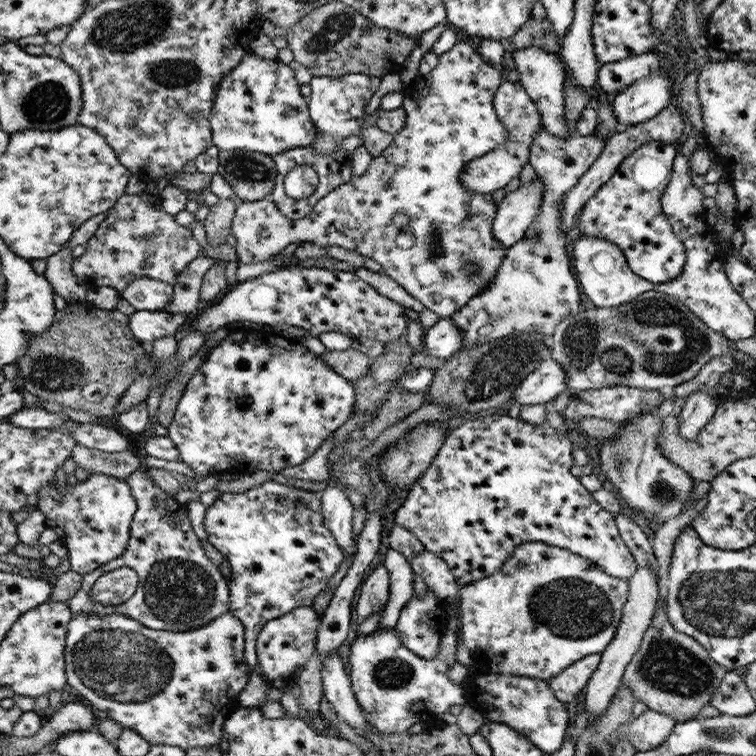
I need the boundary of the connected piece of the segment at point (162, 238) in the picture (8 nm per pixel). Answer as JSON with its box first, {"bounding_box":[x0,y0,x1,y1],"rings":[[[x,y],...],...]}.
{"bounding_box":[73,194,200,293],"rings":[[[150,194],[127,195],[110,209],[108,218],[97,227],[94,236],[85,244],[83,256],[73,258],[73,272],[88,289],[110,286],[122,293],[138,278],[176,284],[184,268],[195,261],[200,244],[190,228],[180,226],[172,213],[164,210],[162,199]]]}

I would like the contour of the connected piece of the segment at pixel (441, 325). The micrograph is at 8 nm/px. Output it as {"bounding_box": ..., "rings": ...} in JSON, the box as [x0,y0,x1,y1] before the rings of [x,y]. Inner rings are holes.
{"bounding_box":[422,317,464,360],"rings":[[[441,317],[436,324],[424,330],[422,354],[444,360],[459,351],[464,344],[464,331],[450,317]]]}

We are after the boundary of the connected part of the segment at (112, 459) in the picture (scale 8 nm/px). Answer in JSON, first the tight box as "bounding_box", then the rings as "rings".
{"bounding_box":[72,445,144,480],"rings":[[[75,445],[72,458],[77,466],[84,468],[84,470],[91,474],[106,474],[106,476],[122,480],[144,465],[128,449],[122,452],[111,453]]]}

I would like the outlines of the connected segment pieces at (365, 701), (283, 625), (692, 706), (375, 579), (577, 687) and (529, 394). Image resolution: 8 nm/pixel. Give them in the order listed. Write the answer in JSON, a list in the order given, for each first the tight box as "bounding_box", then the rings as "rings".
[{"bounding_box":[348,615,466,736],"rings":[[[450,615],[434,659],[424,659],[413,654],[400,643],[395,628],[392,631],[377,629],[368,637],[357,636],[348,658],[348,677],[366,722],[376,731],[384,735],[400,736],[418,722],[441,717],[454,704],[466,704],[466,692],[462,686],[450,682],[446,676],[457,663],[458,623],[460,621],[456,615]]]},{"bounding_box":[256,606,320,688],"rings":[[[306,606],[264,624],[256,642],[256,653],[257,661],[267,675],[268,682],[280,679],[285,688],[296,682],[295,679],[298,677],[292,677],[291,672],[303,670],[303,665],[314,653],[319,622],[320,616],[313,612],[311,606]]]},{"bounding_box":[621,602,729,723],"rings":[[[667,602],[657,608],[639,649],[624,672],[621,683],[632,689],[648,709],[666,714],[676,723],[699,718],[700,710],[710,705],[724,676],[729,672],[708,655],[692,638],[677,632],[667,618]]]},{"bounding_box":[354,565,390,621],"rings":[[[384,565],[378,566],[366,576],[358,588],[354,603],[359,621],[366,621],[386,609],[390,597],[390,584],[389,572]]]},{"bounding_box":[548,654,600,703],"rings":[[[600,654],[574,662],[567,670],[562,670],[555,678],[548,680],[552,693],[563,703],[572,701],[578,692],[584,692],[586,683],[595,674],[600,662]]]},{"bounding_box":[512,360,566,405],"rings":[[[543,360],[534,372],[526,375],[519,388],[512,391],[512,402],[522,405],[544,404],[566,392],[566,371],[558,361]]]}]

